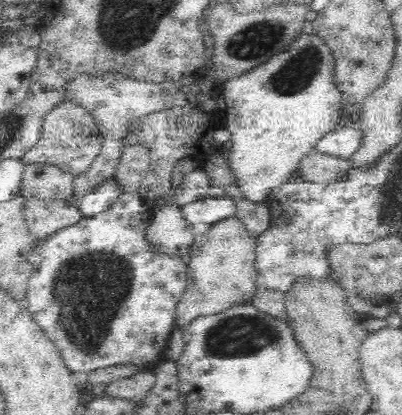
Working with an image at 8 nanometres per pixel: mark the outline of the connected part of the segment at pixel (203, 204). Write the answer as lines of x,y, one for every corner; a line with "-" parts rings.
207,195
204,199
189,202
178,209
181,211
181,219
191,226
199,223
211,226
235,214
234,201
228,196
216,198

